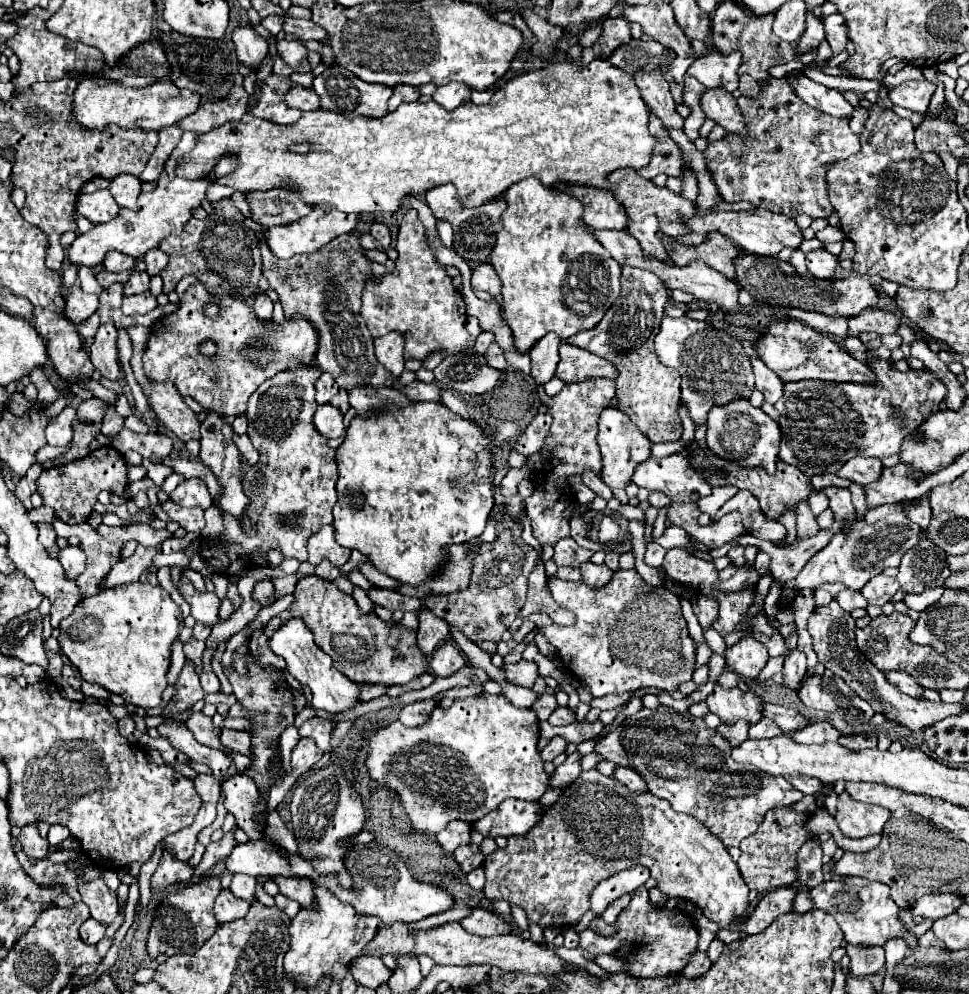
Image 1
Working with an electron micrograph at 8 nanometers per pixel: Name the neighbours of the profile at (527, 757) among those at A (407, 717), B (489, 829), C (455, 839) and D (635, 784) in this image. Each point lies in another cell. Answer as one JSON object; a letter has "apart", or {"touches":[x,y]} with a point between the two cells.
{"A":{"touches":[420,725]},"B":{"touches":[500,804]},"C":{"touches":[453,820]},"D":"apart"}

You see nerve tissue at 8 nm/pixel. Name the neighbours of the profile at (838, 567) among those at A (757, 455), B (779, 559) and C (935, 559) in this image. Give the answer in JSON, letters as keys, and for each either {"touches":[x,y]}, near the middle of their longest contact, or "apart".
{"A":"apart","B":{"touches":[812,557]},"C":{"touches":[907,550]}}

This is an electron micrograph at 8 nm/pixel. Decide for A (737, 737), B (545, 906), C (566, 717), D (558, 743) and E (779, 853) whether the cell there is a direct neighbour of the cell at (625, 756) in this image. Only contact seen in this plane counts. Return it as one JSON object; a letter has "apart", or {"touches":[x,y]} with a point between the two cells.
{"A":{"touches":[723,737]},"B":{"touches":[690,816]},"C":"apart","D":"apart","E":{"touches":[761,821]}}

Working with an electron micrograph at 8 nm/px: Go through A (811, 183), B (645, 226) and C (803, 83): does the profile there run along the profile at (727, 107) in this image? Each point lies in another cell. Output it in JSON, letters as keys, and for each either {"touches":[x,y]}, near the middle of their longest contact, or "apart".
{"A":{"touches":[745,123]},"B":"apart","C":"apart"}

